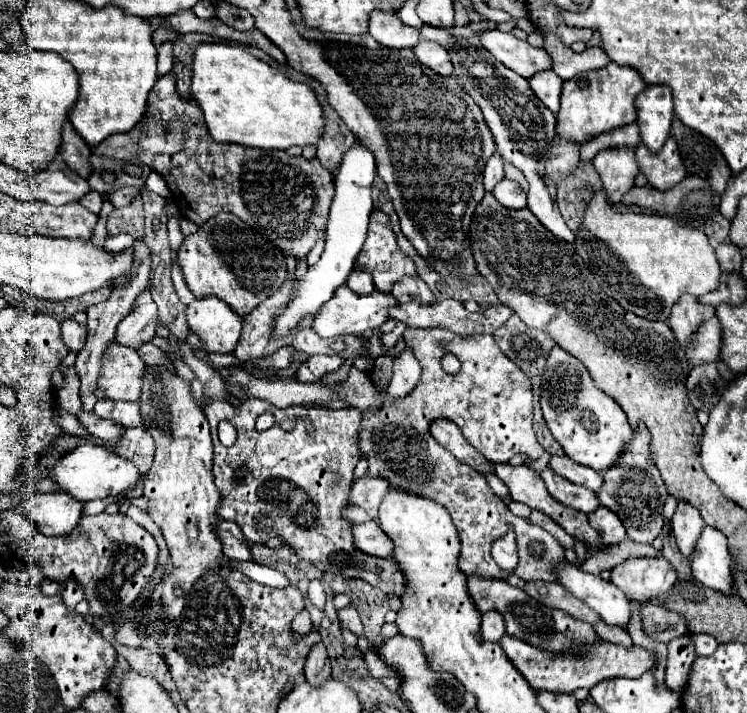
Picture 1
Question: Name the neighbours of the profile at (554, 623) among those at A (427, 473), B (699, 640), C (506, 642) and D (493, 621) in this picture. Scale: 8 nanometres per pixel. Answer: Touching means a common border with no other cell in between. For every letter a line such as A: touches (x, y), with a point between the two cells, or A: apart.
A: touches (486, 577)
B: apart
C: touches (544, 648)
D: touches (501, 616)

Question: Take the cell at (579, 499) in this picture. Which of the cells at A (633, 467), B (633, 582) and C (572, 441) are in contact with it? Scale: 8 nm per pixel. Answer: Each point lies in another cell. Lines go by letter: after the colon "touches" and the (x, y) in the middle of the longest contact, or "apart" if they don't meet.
A: touches (598, 498)
B: apart
C: apart

